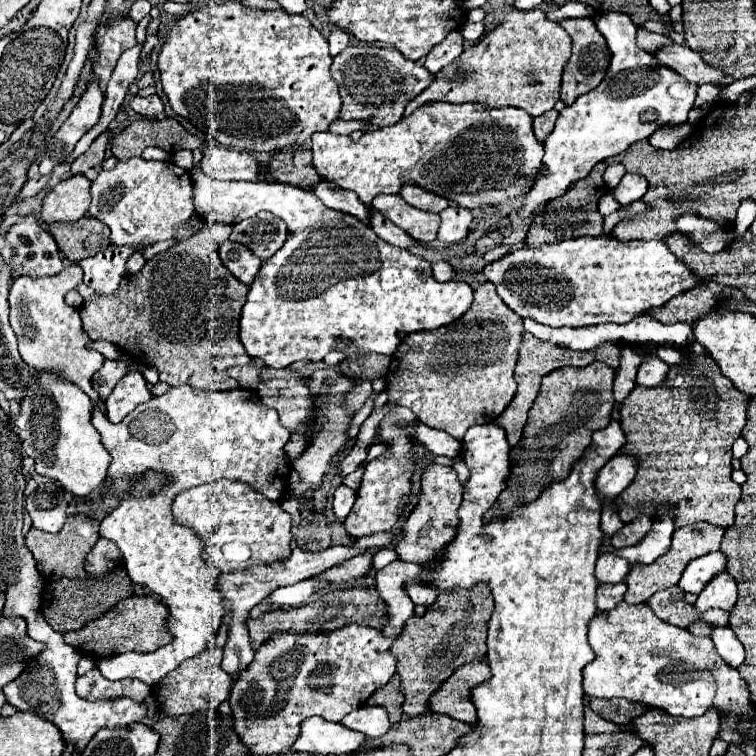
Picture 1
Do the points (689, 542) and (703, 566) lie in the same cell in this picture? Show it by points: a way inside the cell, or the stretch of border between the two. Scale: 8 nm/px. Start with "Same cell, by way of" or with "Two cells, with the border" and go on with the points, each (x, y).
Two cells, with the border (678, 586), (690, 561), (720, 550)

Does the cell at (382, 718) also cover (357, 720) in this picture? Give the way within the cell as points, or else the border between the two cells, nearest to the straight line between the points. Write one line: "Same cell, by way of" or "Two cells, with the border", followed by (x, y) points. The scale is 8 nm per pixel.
Same cell, by way of (368, 718)

